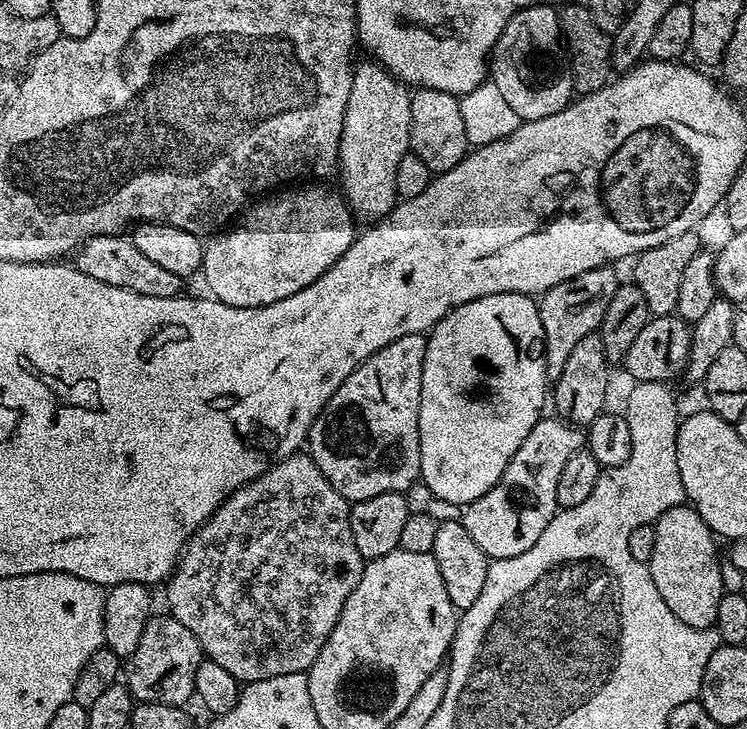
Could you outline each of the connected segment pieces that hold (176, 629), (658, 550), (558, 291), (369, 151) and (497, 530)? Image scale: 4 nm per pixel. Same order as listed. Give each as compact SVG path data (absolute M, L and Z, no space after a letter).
M153 614L146 622L146 630L142 630L142 639L138 641L138 646L134 649L134 654L127 657L126 660L126 676L128 672L126 683L128 685L128 689L132 691L133 701L143 702L145 704L175 704L177 706L184 706L187 705L187 700L189 699L191 701L194 696L194 674L198 670L198 666L202 659L200 643L198 642L198 638L194 638L194 634L190 634L190 630L186 630L186 626L182 626L182 622L178 622L178 618L174 618L171 614L163 615L164 616L160 616L160 614Z
M687 503L666 510L654 522L654 554L648 561L648 573L662 594L662 602L686 626L710 628L715 625L718 602L725 593L720 573L721 557L716 557L717 537L706 526L696 509Z
M605 266L586 270L578 278L563 280L558 286L546 290L539 297L540 317L544 331L544 365L549 381L555 382L562 374L562 368L582 338L597 331L607 312L611 298L618 285L615 267Z
M371 58L357 63L352 70L350 98L340 139L338 161L339 187L349 208L364 222L384 219L398 203L394 178L398 162L409 152L410 106L409 89L391 76L384 67Z
M540 419L534 430L526 434L526 442L518 446L514 458L510 458L500 481L485 496L479 496L463 509L462 522L470 530L470 538L492 560L514 558L522 550L530 550L558 511L556 495L562 466L566 466L570 454L585 447L586 436L567 420L555 419Z

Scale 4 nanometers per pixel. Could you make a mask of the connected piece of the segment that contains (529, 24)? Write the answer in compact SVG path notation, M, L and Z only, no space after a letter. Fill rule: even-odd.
M538 2L529 8L519 8L506 22L498 42L492 47L490 57L490 82L498 86L502 98L513 108L514 114L518 114L521 121L537 120L538 118L550 118L550 114L558 114L574 99L572 86L572 67L568 64L566 49L560 35L559 11L544 2Z

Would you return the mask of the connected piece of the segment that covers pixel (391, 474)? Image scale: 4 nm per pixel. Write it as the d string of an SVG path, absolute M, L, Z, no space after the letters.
M406 334L406 338L398 338L394 342L390 342L390 346L382 346L382 350L370 354L370 358L362 361L350 374L350 378L346 378L346 382L342 382L342 386L338 386L338 390L334 390L334 394L310 426L306 441L307 455L312 457L318 470L322 470L322 474L330 482L330 486L334 486L334 490L338 490L338 494L342 494L342 498L355 502L374 498L378 494L387 492L404 493L408 487L420 480L420 399L422 398L422 366L427 345L427 339L423 335Z

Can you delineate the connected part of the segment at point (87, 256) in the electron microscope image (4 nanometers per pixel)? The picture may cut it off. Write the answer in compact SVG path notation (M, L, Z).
M127 235L95 236L81 244L74 253L74 266L82 274L90 274L106 286L118 286L122 290L134 290L134 294L146 294L146 298L174 298L185 291L185 277L170 274L163 266L157 266L134 246Z

